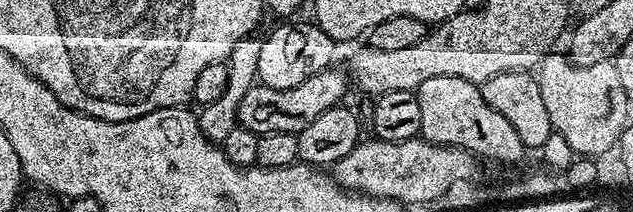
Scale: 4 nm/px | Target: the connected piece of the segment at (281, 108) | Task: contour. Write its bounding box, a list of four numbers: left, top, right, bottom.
[237,66,351,137]

